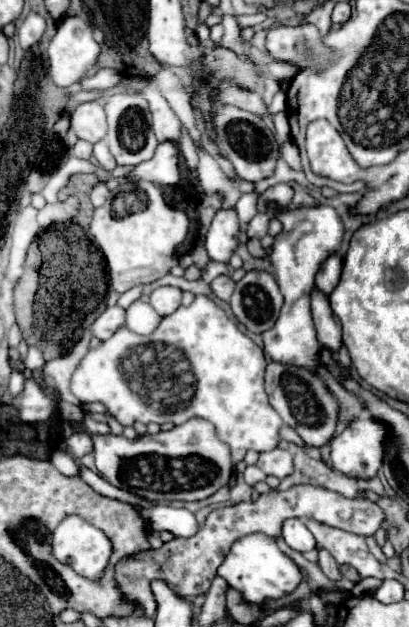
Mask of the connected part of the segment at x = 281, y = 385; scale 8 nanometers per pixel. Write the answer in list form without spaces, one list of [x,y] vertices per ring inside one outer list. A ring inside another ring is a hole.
[[[268,359],[266,393],[274,411],[282,417],[286,425],[290,425],[304,439],[308,447],[324,447],[326,443],[332,441],[338,423],[340,405],[334,393],[328,389],[328,385],[320,379],[316,371]]]

